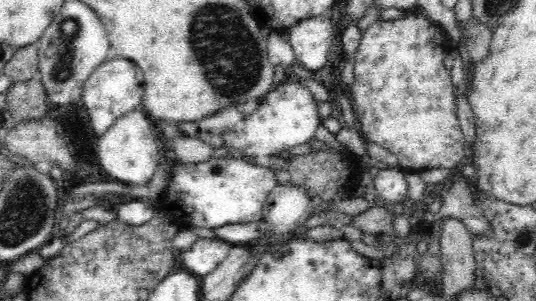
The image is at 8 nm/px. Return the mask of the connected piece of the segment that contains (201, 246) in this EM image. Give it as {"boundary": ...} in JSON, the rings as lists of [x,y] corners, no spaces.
{"boundary":[[[199,237],[191,247],[181,250],[180,257],[188,272],[204,278],[224,261],[232,246],[220,238]]]}

